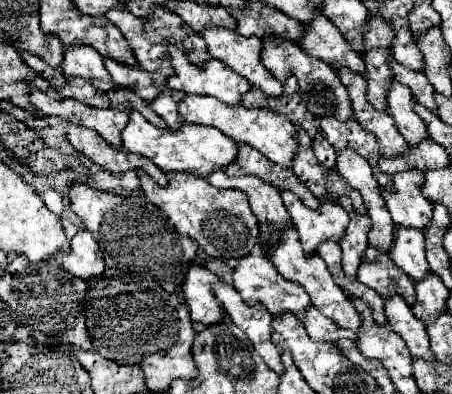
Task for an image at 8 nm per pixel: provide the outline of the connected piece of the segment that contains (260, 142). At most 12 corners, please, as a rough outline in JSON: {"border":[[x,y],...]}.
{"border":[[185,96],[181,118],[291,168],[297,128],[271,110]]}

